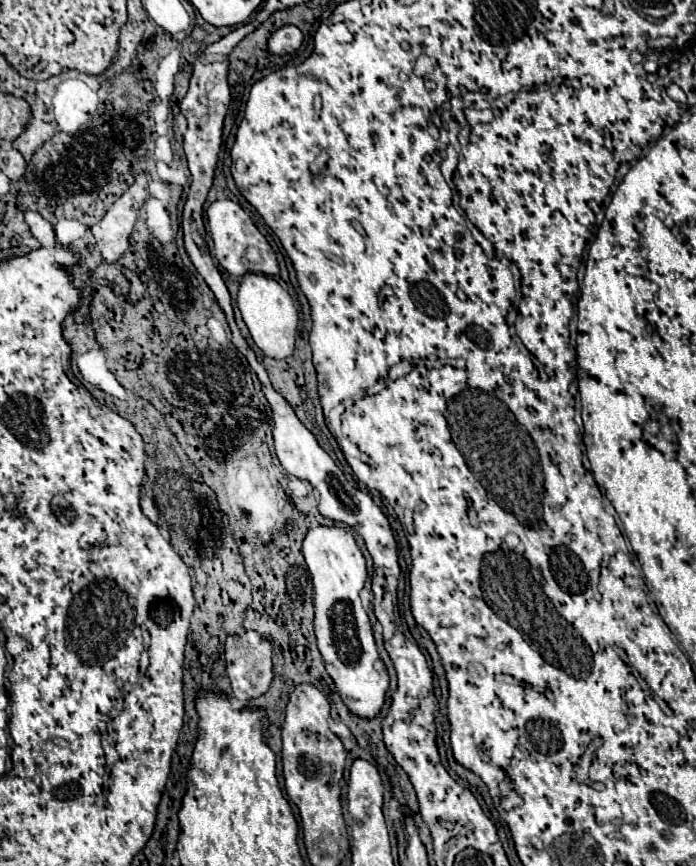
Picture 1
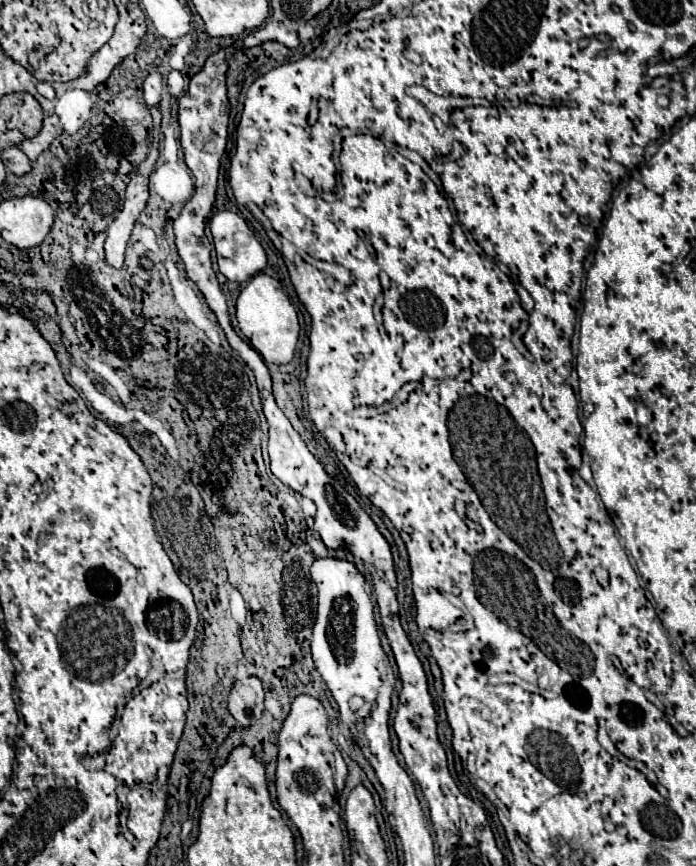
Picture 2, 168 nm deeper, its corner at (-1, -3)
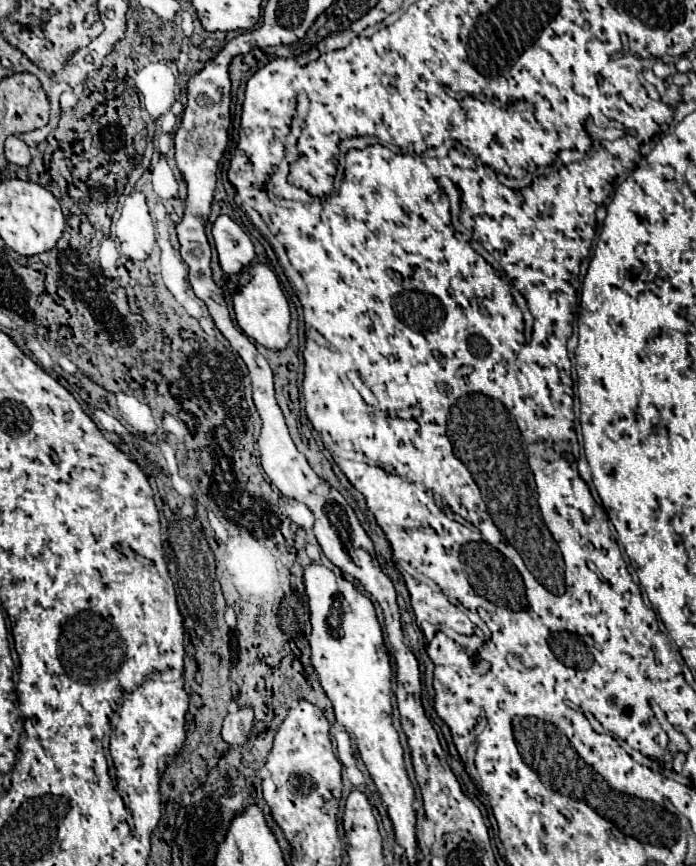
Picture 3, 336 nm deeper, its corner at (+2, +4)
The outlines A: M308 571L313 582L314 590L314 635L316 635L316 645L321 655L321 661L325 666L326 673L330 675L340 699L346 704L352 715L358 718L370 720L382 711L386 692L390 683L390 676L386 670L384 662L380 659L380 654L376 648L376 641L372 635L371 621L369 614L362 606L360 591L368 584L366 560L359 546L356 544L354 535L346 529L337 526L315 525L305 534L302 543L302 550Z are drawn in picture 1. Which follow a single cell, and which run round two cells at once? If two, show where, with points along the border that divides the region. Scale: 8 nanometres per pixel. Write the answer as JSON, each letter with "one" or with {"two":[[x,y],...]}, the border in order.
{"A":"one"}

